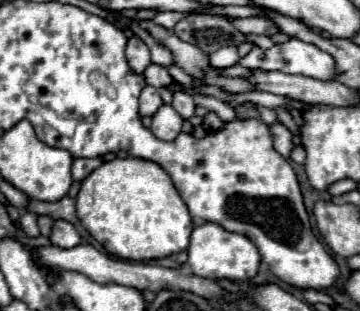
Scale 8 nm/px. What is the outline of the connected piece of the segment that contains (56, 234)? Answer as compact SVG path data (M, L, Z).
M54 220L54 226L48 238L54 246L60 246L60 248L74 248L80 244L80 236L76 228L66 220Z

